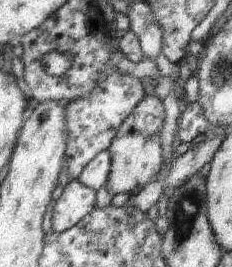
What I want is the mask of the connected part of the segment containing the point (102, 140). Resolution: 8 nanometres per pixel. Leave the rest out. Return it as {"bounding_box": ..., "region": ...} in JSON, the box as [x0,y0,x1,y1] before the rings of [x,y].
{"bounding_box":[52,70,145,202],"region":[[[112,70],[105,72],[106,79],[92,94],[82,100],[60,101],[66,107],[66,124],[68,125],[68,140],[64,155],[64,165],[61,168],[57,185],[52,193],[52,201],[56,202],[63,193],[64,187],[77,180],[83,168],[103,150],[107,150],[115,137],[123,120],[133,111],[137,102],[145,96],[142,80],[128,73]]]}

